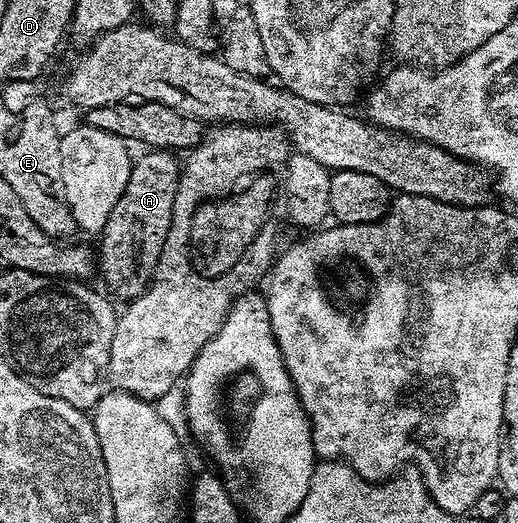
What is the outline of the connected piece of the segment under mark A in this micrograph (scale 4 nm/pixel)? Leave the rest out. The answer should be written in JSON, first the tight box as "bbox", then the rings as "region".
{"bbox":[97,151,181,303],"region":[[[143,151],[140,157],[134,158],[129,183],[125,183],[125,191],[121,199],[117,199],[113,211],[109,211],[109,219],[105,223],[103,232],[98,234],[97,273],[98,276],[103,276],[103,281],[107,284],[106,292],[116,298],[119,296],[120,302],[126,303],[140,297],[155,276],[155,268],[161,259],[163,245],[171,230],[175,196],[179,190],[181,161],[175,156],[176,154],[171,151]]]}

